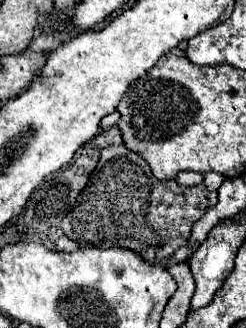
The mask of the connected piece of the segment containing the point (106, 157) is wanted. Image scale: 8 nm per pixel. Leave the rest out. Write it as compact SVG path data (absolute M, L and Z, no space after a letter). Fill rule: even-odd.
M124 144L108 146L100 152L96 170L90 174L88 184L76 198L74 208L62 218L62 232L82 248L100 246L100 248L128 248L136 250L142 258L150 262L160 262L172 256L180 246L186 246L194 222L202 218L208 206L216 202L216 194L204 190L204 186L180 186L176 180L158 180L152 176L150 166L140 160L140 156L128 150Z

